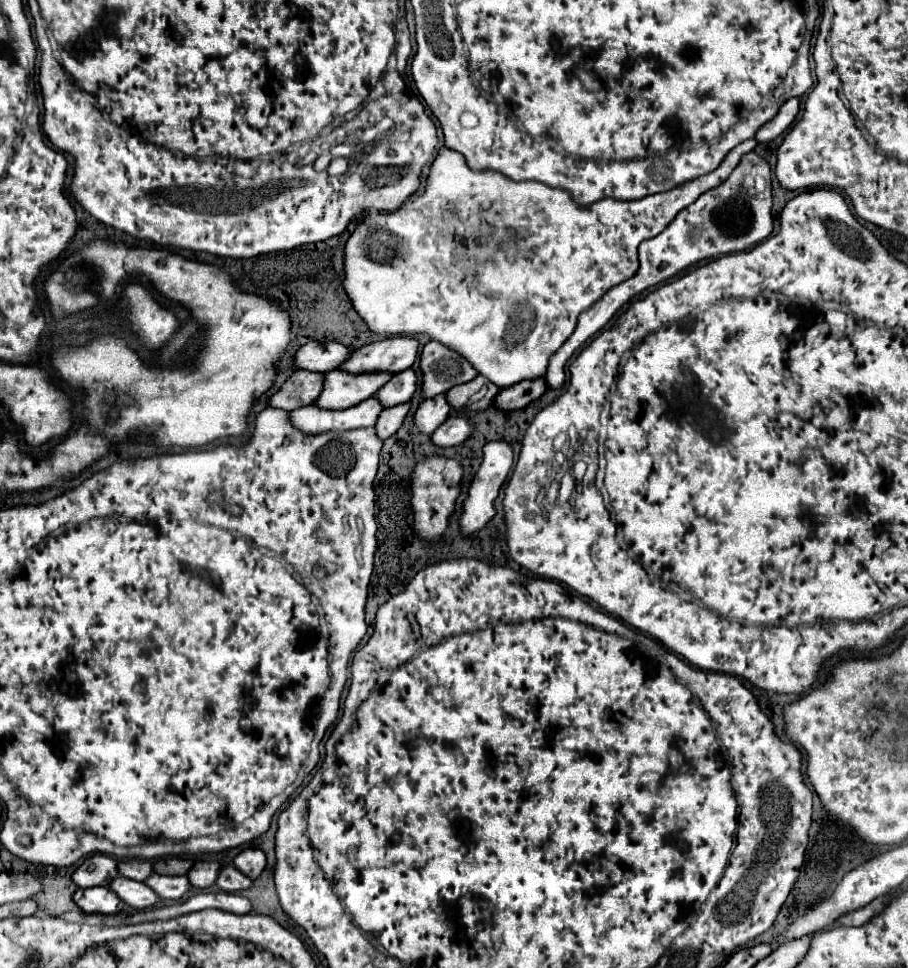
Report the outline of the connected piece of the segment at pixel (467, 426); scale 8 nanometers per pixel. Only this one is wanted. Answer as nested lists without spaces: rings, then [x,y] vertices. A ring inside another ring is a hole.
[[[451,416],[431,434],[431,440],[435,446],[459,446],[471,436],[473,428],[475,424],[469,418]]]

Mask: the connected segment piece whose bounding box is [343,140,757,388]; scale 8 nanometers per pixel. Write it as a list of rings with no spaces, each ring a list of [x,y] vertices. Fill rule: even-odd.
[[[745,140],[725,156],[721,168],[699,180],[685,182],[681,188],[645,196],[635,202],[605,198],[587,206],[589,212],[577,206],[569,194],[559,188],[549,188],[541,182],[513,182],[499,172],[473,172],[459,152],[441,148],[423,192],[411,196],[395,212],[367,214],[349,236],[345,246],[343,288],[353,308],[369,324],[369,330],[397,336],[429,334],[433,340],[465,356],[479,374],[499,388],[545,376],[549,358],[571,336],[577,316],[609,288],[637,274],[637,246],[661,234],[667,224],[703,192],[725,182],[743,154],[755,146],[757,140]],[[501,342],[511,342],[509,346],[529,346],[505,348]]]

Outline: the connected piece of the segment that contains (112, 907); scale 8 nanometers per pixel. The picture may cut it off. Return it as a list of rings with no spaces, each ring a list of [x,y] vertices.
[[[95,886],[95,888],[79,888],[75,894],[73,894],[73,900],[75,904],[91,914],[117,914],[123,910],[123,902],[113,896],[113,892],[105,886]]]

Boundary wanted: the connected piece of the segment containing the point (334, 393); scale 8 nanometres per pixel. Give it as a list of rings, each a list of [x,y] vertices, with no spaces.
[[[337,368],[325,374],[323,392],[315,404],[327,410],[351,408],[377,394],[379,388],[389,382],[389,378],[391,376],[373,376],[373,372],[365,372],[365,376],[349,376],[349,372],[341,372],[341,368]]]

